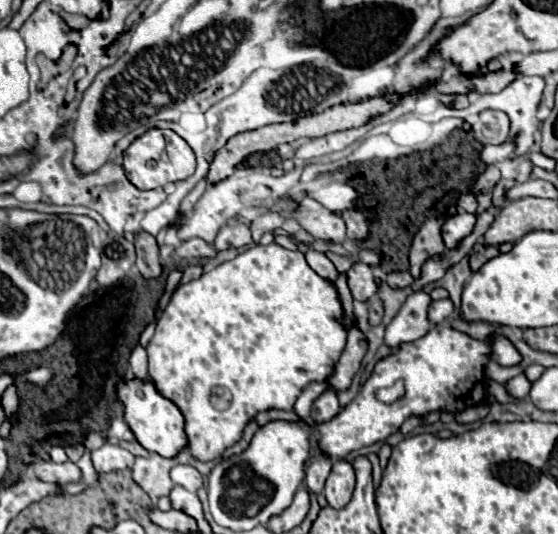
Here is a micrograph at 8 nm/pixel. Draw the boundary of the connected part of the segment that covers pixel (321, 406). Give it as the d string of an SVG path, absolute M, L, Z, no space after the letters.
M326 390L314 404L312 404L312 420L314 422L328 422L330 418L334 418L340 412L338 406L338 398L334 390Z

